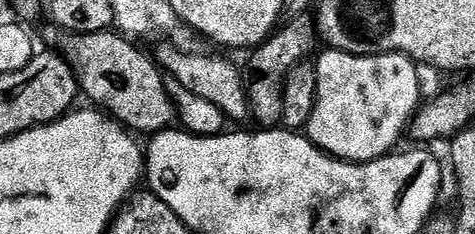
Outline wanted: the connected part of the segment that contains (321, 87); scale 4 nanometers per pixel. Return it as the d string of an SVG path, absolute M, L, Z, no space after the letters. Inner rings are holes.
M338 50L321 52L319 60L314 61L317 102L305 129L307 139L336 160L382 160L405 136L412 116L421 107L416 61L401 52L380 56L354 56Z

